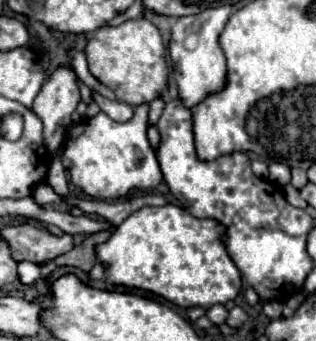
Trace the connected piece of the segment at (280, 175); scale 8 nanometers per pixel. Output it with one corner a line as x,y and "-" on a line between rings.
272,161
268,165
269,180
278,183
280,187
284,187
286,183
290,183
290,167
280,161

